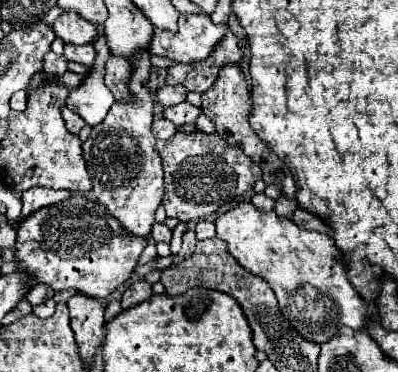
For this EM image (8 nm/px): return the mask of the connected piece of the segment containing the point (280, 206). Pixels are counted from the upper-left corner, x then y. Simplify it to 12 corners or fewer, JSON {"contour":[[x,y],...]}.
{"contour":[[294,199],[276,201],[276,215],[292,217],[298,203]]}

